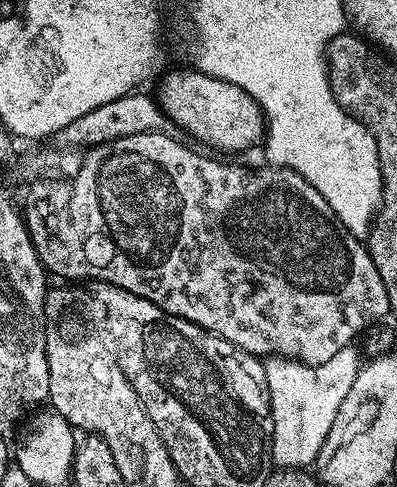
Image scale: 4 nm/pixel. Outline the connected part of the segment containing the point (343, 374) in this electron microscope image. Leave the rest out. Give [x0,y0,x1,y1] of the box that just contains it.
[264,346,359,468]

